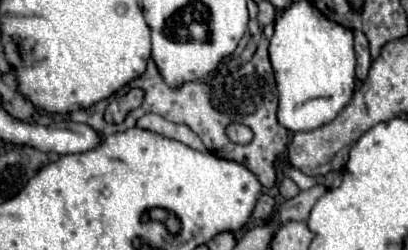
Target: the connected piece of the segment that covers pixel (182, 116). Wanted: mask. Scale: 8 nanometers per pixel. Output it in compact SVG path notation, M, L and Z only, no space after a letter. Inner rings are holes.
M267 25L263 29L263 37L261 43L257 47L257 53L253 55L251 63L245 63L243 67L239 67L237 71L225 75L225 77L215 77L213 85L203 83L203 81L195 81L195 83L185 83L181 89L169 89L155 63L149 59L147 61L147 71L133 79L129 85L121 87L117 91L117 97L125 95L129 87L141 87L145 89L145 101L139 109L131 111L127 115L127 119L121 125L109 125L103 119L103 111L107 107L109 101L101 101L89 109L81 109L81 111L73 111L71 113L71 121L75 123L85 123L91 129L95 129L99 135L111 135L117 133L121 129L133 127L137 119L141 119L147 113L157 113L161 117L165 117L167 121L173 123L185 123L187 127L191 127L207 145L207 149L211 153L215 153L217 157L223 159L231 159L237 161L245 167L249 167L249 171L253 171L253 175L257 175L259 183L263 187L273 187L277 183L277 169L275 169L275 159L285 151L287 141L289 141L289 133L285 127L281 127L277 123L277 95L275 95L275 79L271 73L271 63L269 63L269 55L267 55L267 47L269 47L269 39L273 35L273 25ZM263 71L263 73L259 73ZM267 71L267 73L265 73ZM231 121L239 121L245 123L253 129L253 141L247 145L235 145L225 137L225 127ZM107 129L107 131L105 131Z

